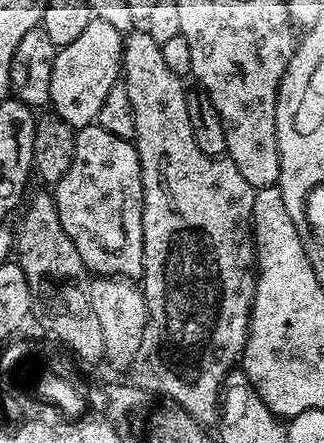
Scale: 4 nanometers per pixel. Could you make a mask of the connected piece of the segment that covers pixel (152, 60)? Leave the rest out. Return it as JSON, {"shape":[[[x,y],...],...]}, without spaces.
{"shape":[[[133,31],[124,37],[124,60],[122,62],[122,83],[126,91],[130,91],[130,107],[134,107],[134,131],[136,136],[134,144],[136,154],[140,156],[140,174],[142,175],[142,187],[144,188],[144,214],[142,215],[142,227],[144,228],[144,275],[142,278],[142,290],[145,303],[148,305],[148,315],[151,324],[156,324],[156,333],[160,336],[160,385],[163,396],[169,397],[174,403],[183,407],[191,417],[205,427],[217,424],[220,406],[222,404],[222,390],[228,374],[233,372],[232,365],[241,360],[244,344],[248,338],[248,318],[252,315],[252,300],[256,294],[256,251],[252,236],[252,212],[254,211],[254,195],[256,190],[238,171],[238,167],[227,156],[207,157],[198,147],[194,139],[194,131],[190,123],[190,111],[188,110],[188,93],[184,89],[185,82],[170,67],[166,65],[166,59],[162,57],[161,45],[146,31]]]}

